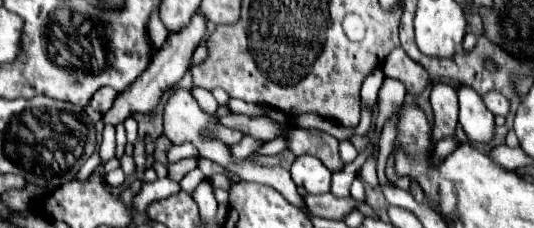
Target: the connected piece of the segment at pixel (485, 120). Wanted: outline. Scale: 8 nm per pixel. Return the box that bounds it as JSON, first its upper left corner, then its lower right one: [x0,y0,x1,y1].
[459,86,495,144]

